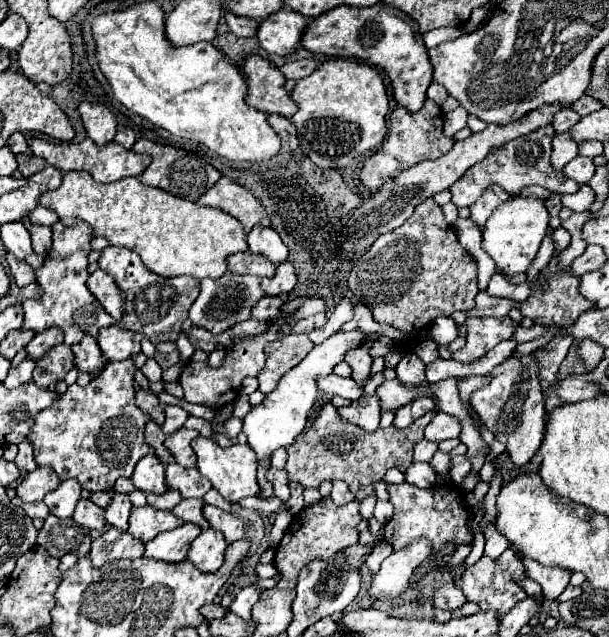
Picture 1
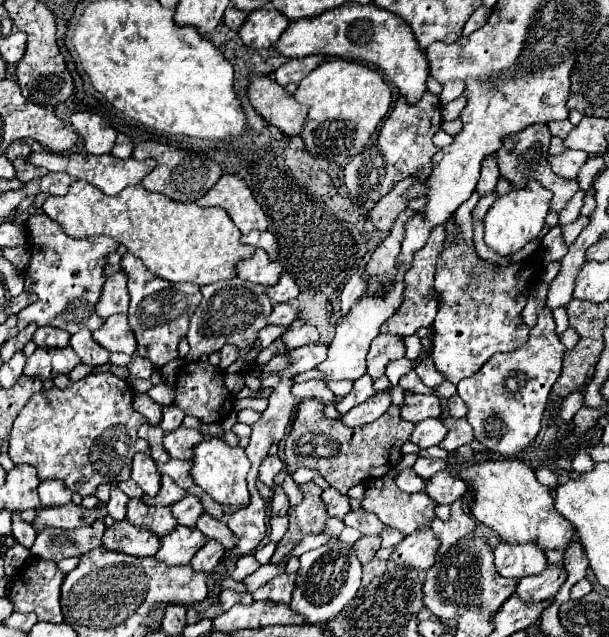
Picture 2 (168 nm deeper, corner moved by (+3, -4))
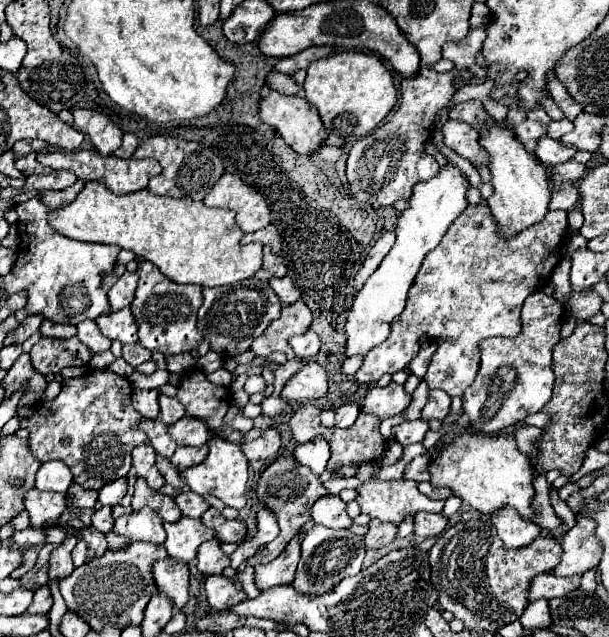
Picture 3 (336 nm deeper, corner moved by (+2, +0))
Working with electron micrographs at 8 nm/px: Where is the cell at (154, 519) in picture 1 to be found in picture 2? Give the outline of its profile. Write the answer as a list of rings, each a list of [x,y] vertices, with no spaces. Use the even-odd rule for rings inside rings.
[[[132,498],[128,502],[126,520],[134,526],[156,532],[158,536],[164,536],[164,534],[172,532],[178,526],[178,522],[172,516],[168,506],[148,506],[140,498]]]

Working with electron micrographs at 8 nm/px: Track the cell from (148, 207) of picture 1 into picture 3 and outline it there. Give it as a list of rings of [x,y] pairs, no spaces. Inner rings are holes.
[[[85,182],[77,198],[49,214],[49,226],[71,240],[117,244],[129,248],[139,260],[153,262],[169,280],[199,286],[225,286],[237,280],[251,278],[261,268],[261,244],[241,244],[243,230],[235,224],[235,212],[223,208],[209,208],[203,202],[193,202],[189,198],[169,198],[157,196],[153,192],[139,190],[131,194],[113,194],[99,182]]]

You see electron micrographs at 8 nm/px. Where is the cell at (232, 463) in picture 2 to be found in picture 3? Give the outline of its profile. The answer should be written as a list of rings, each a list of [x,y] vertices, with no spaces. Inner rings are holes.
[[[213,436],[209,440],[207,458],[199,466],[193,466],[193,468],[181,472],[181,476],[183,476],[185,484],[193,492],[197,492],[197,494],[213,494],[223,504],[241,510],[247,504],[247,496],[245,496],[245,492],[247,492],[247,476],[249,476],[247,474],[247,464],[249,464],[249,460],[245,458],[241,446],[237,446],[237,444],[229,442],[229,440],[223,440],[219,436]]]

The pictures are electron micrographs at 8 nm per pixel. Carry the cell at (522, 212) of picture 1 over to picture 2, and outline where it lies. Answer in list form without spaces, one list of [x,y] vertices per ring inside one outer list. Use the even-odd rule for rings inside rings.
[[[528,182],[524,188],[512,188],[506,196],[500,196],[492,208],[488,210],[484,218],[484,230],[486,230],[486,244],[496,250],[500,256],[512,256],[520,248],[524,248],[530,240],[534,240],[540,230],[544,228],[544,218],[550,210],[550,200],[552,192],[548,192],[542,184],[538,182]]]

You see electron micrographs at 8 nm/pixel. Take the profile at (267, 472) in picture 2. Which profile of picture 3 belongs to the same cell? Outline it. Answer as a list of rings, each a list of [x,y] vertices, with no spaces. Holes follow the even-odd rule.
[[[275,428],[265,430],[257,440],[243,446],[243,452],[249,460],[273,460],[281,448],[279,432]]]

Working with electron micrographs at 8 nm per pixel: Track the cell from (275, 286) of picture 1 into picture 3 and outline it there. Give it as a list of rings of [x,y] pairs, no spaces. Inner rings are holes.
[[[283,276],[283,278],[271,278],[269,280],[271,288],[277,292],[277,296],[281,298],[281,304],[287,306],[287,304],[293,304],[301,298],[301,292],[295,288],[293,280],[289,276]]]

